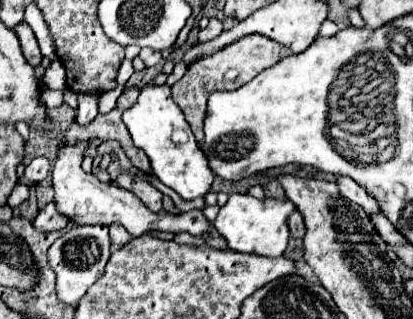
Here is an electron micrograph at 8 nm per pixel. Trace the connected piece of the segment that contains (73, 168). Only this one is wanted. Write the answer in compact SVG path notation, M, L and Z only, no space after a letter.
M80 142L78 146L58 148L58 156L56 156L58 170L52 172L52 188L54 188L54 202L56 202L58 214L66 216L70 222L74 222L78 226L82 226L82 224L102 224L102 226L120 224L132 236L142 236L152 230L166 230L166 232L174 232L174 234L188 232L194 236L202 236L208 230L210 222L204 218L202 210L190 210L190 212L182 212L178 216L168 214L168 212L152 214L132 192L128 192L116 184L100 182L96 176L86 174L80 168L86 146L88 146L88 142Z

